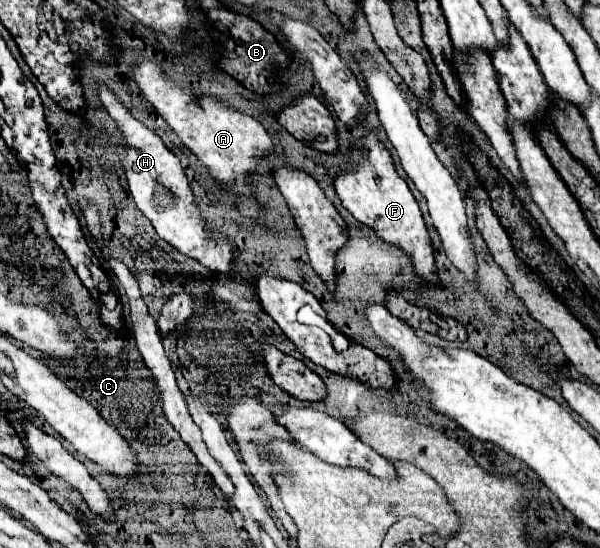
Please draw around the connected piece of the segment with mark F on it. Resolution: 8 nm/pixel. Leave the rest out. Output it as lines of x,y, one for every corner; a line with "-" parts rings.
371,130
367,136
363,136
363,144
369,150
369,156
365,158
361,150
355,150
353,146
349,148
351,156
351,170
343,170
335,178
335,190
341,198
341,204
359,220
361,224
367,224
387,240
389,244
395,244
403,248
415,264
415,272
425,280
425,282
435,282
435,264
433,264
433,248
429,240
427,226
423,222
421,210
407,186
407,182
397,174
395,162
385,148
383,140
379,138
377,130

